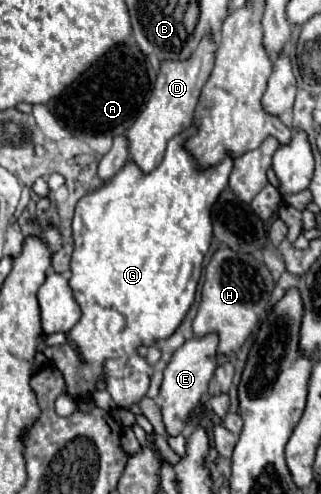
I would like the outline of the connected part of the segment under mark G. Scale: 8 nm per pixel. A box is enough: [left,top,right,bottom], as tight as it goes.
[43,124,233,408]

